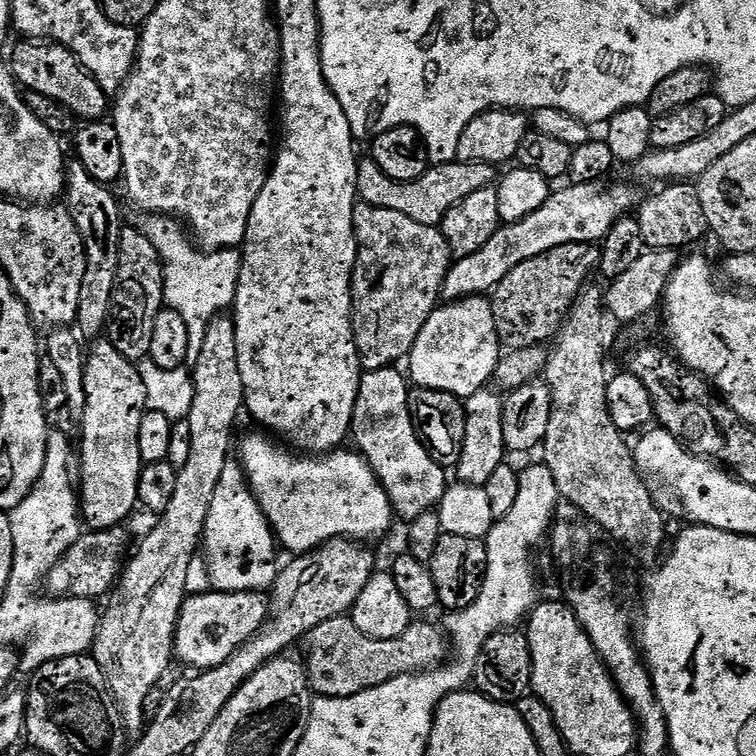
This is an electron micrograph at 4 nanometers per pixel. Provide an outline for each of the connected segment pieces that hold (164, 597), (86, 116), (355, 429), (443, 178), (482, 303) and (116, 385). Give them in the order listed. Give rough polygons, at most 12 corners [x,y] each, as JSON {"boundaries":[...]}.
{"boundaries":[[[236,323],[194,361],[188,457],[90,649],[119,723],[173,663],[187,571],[243,409]],[[20,42],[19,87],[103,121],[109,93],[68,48]],[[397,367],[364,372],[351,439],[411,523],[446,493]],[[357,163],[357,197],[437,227],[453,206],[491,187],[488,163],[431,165],[414,182]],[[491,299],[441,303],[408,351],[415,387],[467,398],[495,377]],[[97,339],[78,424],[83,523],[123,525],[137,507],[137,365]]]}

